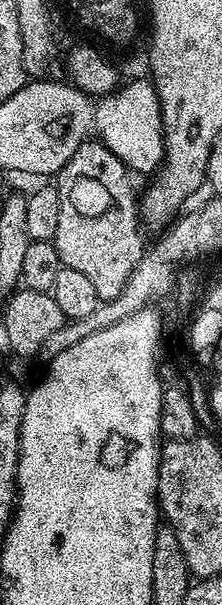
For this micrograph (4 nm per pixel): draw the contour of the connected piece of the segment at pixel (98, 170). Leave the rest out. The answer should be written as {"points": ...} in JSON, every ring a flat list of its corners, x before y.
{"points":[[88,140,73,152,57,175,57,185,61,196,61,213,57,223,57,232,53,239,60,263,76,272,82,272,93,284,100,303,114,300,125,288,130,273,137,268,145,249,143,234,139,231,141,223,141,202,137,190,131,187,132,175,127,166,108,146,98,140]]}

